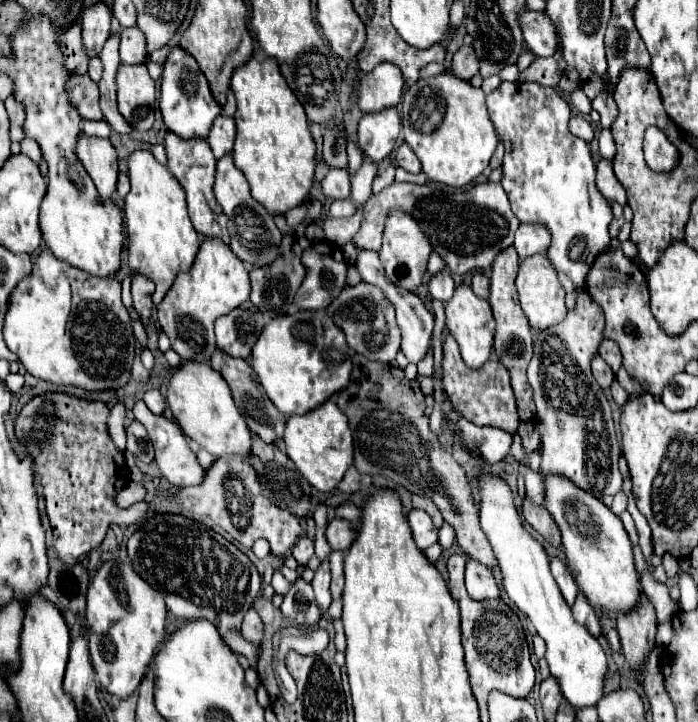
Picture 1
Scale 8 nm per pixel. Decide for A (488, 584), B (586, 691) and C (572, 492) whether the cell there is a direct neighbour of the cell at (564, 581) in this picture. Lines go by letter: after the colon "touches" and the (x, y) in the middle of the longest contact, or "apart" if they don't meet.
A: apart
B: touches (557, 586)
C: touches (575, 583)

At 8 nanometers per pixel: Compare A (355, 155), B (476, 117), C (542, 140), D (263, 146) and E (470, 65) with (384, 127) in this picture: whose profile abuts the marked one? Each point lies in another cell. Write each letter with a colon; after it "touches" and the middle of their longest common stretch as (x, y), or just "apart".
A: touches (358, 146)
B: touches (401, 126)
C: apart
D: apart
E: apart

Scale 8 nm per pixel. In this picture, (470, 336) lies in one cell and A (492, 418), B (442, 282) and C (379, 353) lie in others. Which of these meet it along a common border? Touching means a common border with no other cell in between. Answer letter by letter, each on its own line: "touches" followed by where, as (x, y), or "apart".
A: touches (461, 355)
B: touches (452, 294)
C: apart

